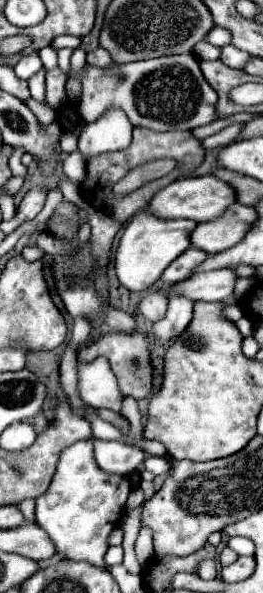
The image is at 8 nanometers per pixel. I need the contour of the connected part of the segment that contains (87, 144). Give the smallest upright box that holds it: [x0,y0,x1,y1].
[79,109,133,163]

